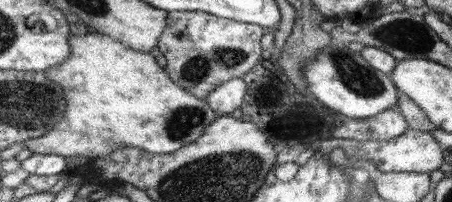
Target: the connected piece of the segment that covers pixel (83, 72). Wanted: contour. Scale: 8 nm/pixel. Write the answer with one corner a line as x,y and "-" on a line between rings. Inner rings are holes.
92,31
85,35
71,34
69,44
72,45
69,59
43,71
47,79
63,89
62,98
67,102
67,109
60,122
44,136
23,141
25,147
34,154
60,155
65,158
85,156
91,159
91,156
105,157
119,146
138,147
154,154
168,154
195,142
203,135
206,127
215,121
217,115
211,111
212,108
205,99
197,99
193,93
185,92
184,88
175,84
150,52
135,51
109,35

